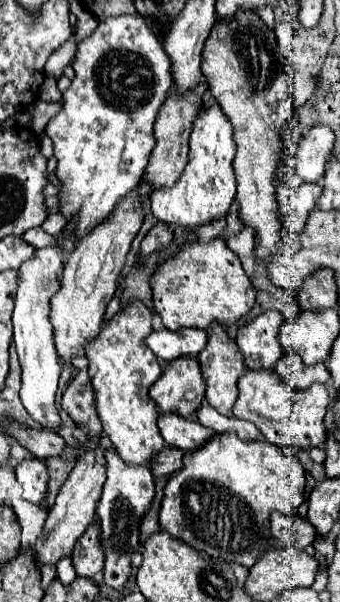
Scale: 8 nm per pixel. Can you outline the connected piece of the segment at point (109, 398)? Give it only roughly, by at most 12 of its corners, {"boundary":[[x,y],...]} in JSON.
{"boundary":[[133,299],[85,345],[95,409],[117,453],[165,447],[147,395],[163,373]]}

